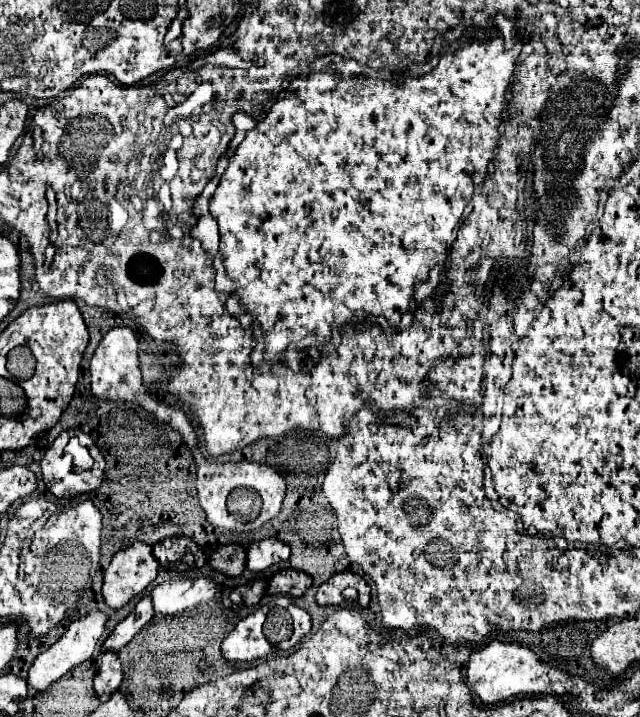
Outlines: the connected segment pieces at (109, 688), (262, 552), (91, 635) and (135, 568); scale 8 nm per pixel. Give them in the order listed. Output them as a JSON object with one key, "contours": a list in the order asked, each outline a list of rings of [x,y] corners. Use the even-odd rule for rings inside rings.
{"contours":[[[[102,651],[96,659],[98,671],[94,677],[94,691],[100,701],[108,701],[112,691],[122,683],[122,663],[114,651]]],[[[262,539],[262,541],[254,541],[248,547],[248,563],[246,567],[250,571],[264,571],[270,565],[288,561],[290,557],[290,545],[282,543],[278,539]]],[[[96,609],[90,611],[88,615],[80,617],[78,621],[74,621],[74,623],[66,629],[66,633],[64,633],[48,651],[44,651],[44,653],[40,653],[40,655],[36,657],[34,665],[32,665],[30,671],[28,671],[28,683],[30,683],[30,687],[42,691],[42,689],[50,687],[50,683],[54,683],[54,681],[58,681],[62,675],[66,675],[70,669],[74,669],[76,665],[88,661],[88,659],[92,657],[92,653],[94,653],[94,647],[96,647],[100,635],[102,635],[104,629],[106,629],[106,621],[108,621],[108,615],[102,613],[102,611],[96,611]]],[[[132,543],[130,547],[118,551],[114,557],[112,557],[112,563],[110,567],[106,569],[104,573],[104,587],[102,587],[102,595],[108,603],[108,607],[112,609],[120,609],[124,607],[132,597],[140,595],[158,575],[158,561],[154,559],[152,555],[152,547],[146,545],[146,543]]]]}

